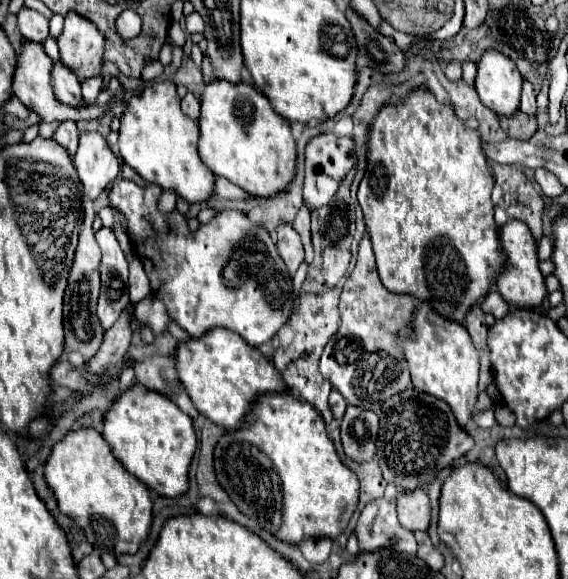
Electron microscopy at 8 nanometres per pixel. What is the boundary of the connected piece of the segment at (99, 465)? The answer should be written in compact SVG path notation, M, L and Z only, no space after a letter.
M79 427L75 431L69 431L59 443L53 445L51 455L45 463L45 479L57 499L59 511L73 519L87 535L89 543L101 551L111 551L115 555L123 553L137 553L139 543L145 541L149 527L151 527L151 499L147 487L137 481L137 477L129 475L129 471L123 469L123 465L113 457L111 447L103 439L103 435L91 427Z

